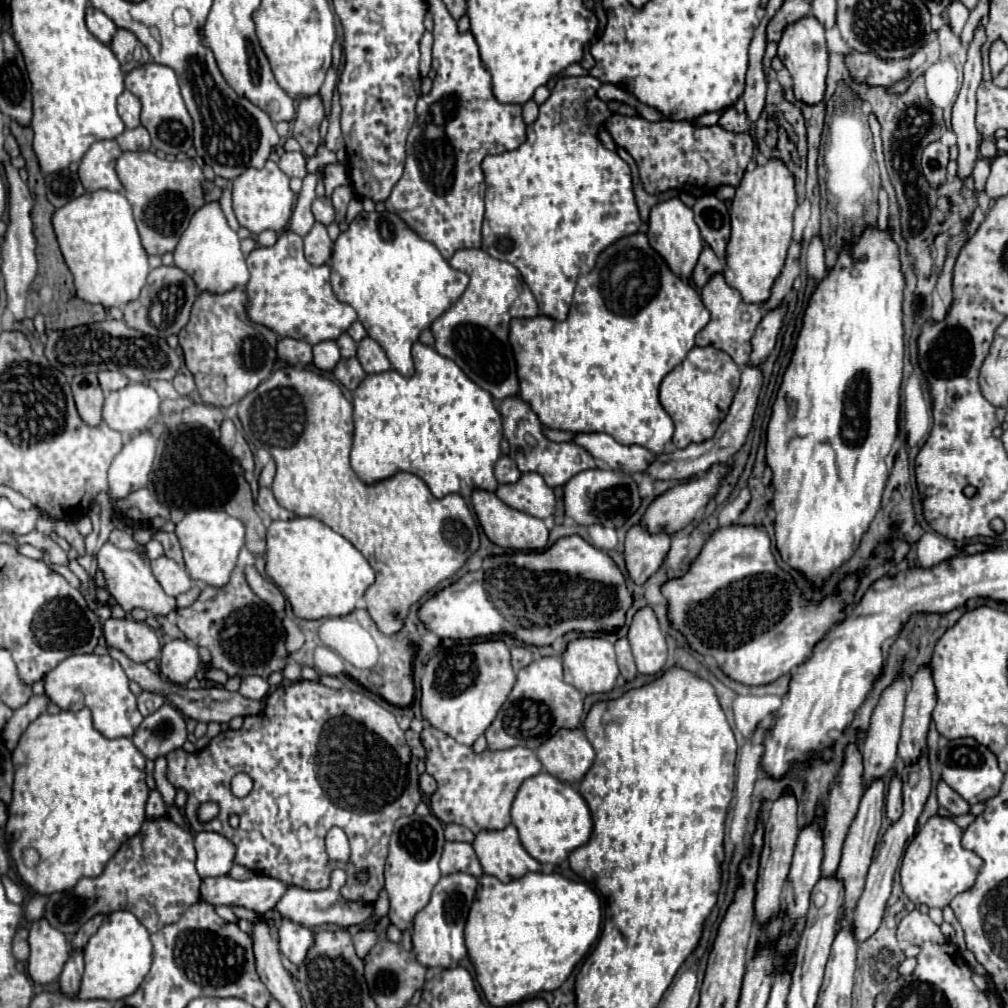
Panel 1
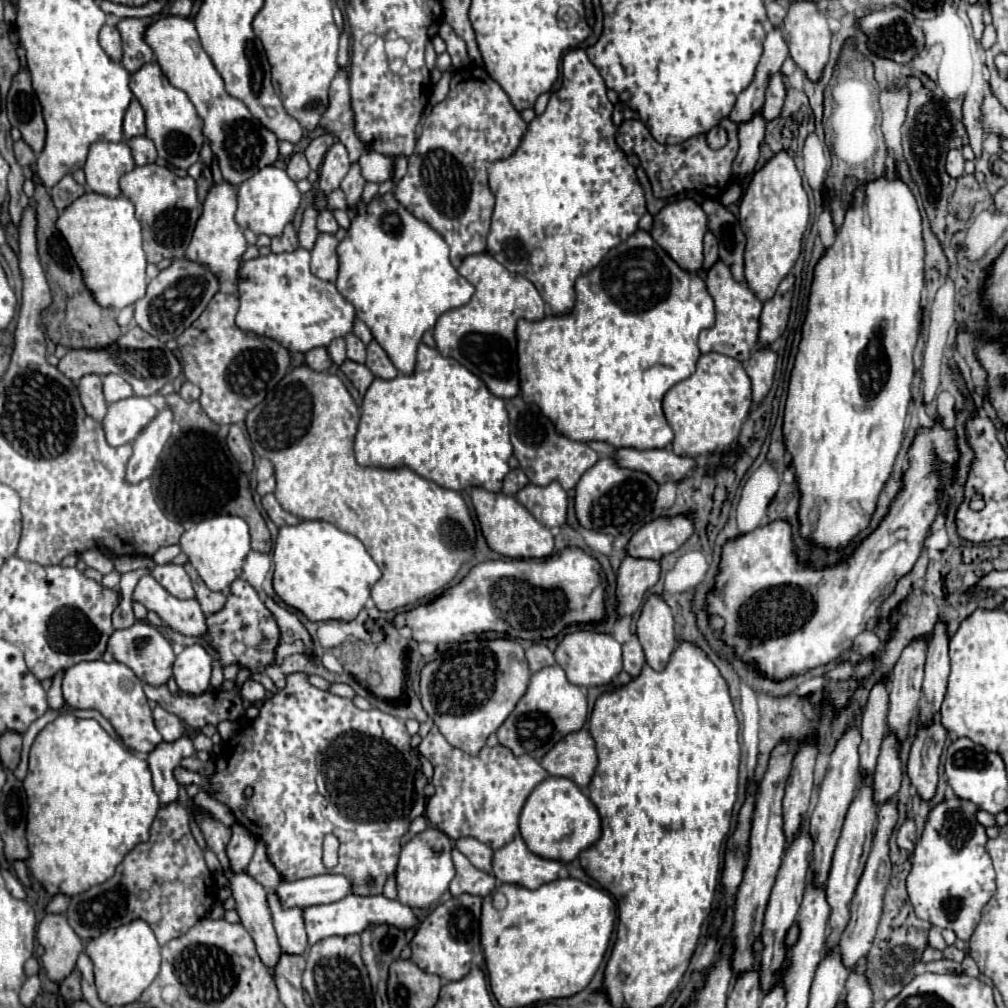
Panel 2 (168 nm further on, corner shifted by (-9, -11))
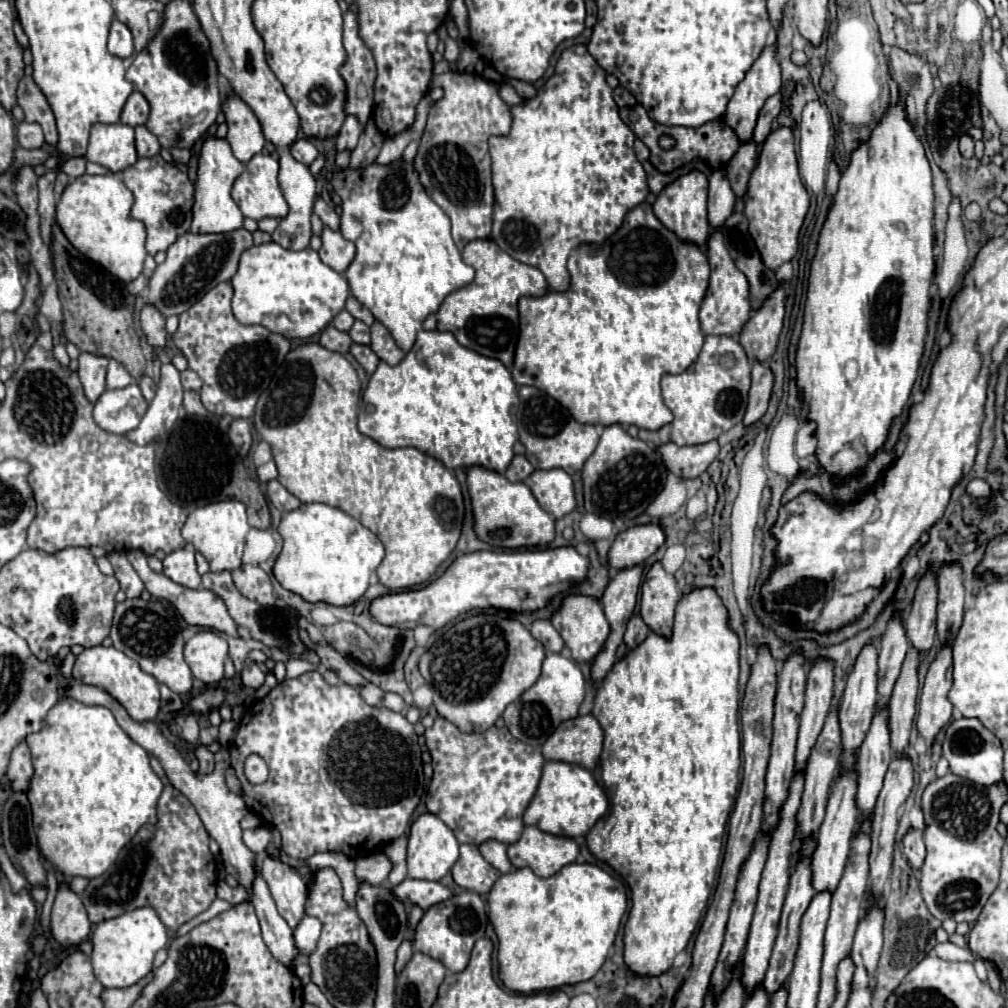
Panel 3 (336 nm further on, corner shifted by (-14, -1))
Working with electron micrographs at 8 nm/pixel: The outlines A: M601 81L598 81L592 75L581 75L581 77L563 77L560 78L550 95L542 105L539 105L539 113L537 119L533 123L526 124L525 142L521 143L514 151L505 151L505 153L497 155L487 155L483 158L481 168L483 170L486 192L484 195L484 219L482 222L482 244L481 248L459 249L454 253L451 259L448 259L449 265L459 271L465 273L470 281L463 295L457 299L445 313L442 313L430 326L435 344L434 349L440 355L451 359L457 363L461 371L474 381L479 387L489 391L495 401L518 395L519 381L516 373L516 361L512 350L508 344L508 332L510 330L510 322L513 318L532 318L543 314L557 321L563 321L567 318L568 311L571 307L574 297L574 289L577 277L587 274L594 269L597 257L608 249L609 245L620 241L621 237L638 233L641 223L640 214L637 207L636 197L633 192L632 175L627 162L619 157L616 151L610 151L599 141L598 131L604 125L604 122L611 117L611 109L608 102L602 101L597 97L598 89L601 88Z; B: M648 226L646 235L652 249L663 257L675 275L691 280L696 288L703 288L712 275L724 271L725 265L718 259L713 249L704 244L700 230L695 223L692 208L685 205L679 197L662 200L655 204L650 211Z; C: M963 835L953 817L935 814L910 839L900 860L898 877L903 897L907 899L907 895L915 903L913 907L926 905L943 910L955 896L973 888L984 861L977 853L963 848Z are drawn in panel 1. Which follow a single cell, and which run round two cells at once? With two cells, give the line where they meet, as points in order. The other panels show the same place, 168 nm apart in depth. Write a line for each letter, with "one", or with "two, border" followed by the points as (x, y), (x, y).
A: two, border (479, 248), (495, 258), (507, 260), (516, 268), (532, 292), (540, 313)
B: two, border (703, 243), (689, 277), (690, 279)
C: one

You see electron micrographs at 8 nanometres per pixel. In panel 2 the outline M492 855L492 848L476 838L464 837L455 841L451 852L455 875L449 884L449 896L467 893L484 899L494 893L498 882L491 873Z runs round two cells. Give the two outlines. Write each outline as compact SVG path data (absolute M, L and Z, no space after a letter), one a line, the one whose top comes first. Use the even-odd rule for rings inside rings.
M471 837L459 838L454 842L454 847L462 852L476 868L491 873L492 848Z
M456 847L452 849L451 858L455 875L449 884L449 896L455 897L467 893L484 899L495 892L498 882L492 873L476 868Z

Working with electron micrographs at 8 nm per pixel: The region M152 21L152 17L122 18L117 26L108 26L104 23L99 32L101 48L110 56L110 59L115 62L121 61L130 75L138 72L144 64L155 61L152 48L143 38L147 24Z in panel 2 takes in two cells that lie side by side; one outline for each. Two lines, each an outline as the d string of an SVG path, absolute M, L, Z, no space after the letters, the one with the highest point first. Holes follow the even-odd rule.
M127 17L117 23L123 43L121 63L130 75L138 72L144 64L155 61L152 48L146 44L143 38L147 24L152 21L152 17L147 19Z
M104 23L99 32L99 43L104 52L115 62L121 61L123 43L117 26L108 26Z

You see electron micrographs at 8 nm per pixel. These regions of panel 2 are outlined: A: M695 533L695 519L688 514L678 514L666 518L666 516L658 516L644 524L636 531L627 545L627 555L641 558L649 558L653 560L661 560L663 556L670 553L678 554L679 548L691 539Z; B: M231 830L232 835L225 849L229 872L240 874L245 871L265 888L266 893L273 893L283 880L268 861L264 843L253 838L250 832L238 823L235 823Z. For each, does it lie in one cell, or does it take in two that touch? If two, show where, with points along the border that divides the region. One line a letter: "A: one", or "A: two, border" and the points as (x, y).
A: one
B: two, border (257, 841), (252, 856), (245, 871)

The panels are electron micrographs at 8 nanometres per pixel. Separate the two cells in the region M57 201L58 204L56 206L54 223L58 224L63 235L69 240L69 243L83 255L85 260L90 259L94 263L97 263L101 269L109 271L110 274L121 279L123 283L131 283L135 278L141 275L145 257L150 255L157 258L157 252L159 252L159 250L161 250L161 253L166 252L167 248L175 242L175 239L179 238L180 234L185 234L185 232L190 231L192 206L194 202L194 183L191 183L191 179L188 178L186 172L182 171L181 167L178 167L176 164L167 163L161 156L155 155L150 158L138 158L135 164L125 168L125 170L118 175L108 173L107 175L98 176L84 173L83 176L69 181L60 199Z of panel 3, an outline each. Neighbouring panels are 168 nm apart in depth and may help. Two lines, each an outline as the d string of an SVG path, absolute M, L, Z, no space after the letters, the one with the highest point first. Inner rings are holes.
M159 155L138 158L135 164L125 168L119 175L134 196L129 216L143 223L146 232L146 252L157 258L159 250L161 253L166 252L180 234L190 231L194 183L191 183L191 179L181 167L167 163Z
M84 173L69 181L57 201L54 223L85 260L97 263L123 283L131 283L141 275L145 257L148 256L145 226L130 218L134 196L119 174L98 176Z

